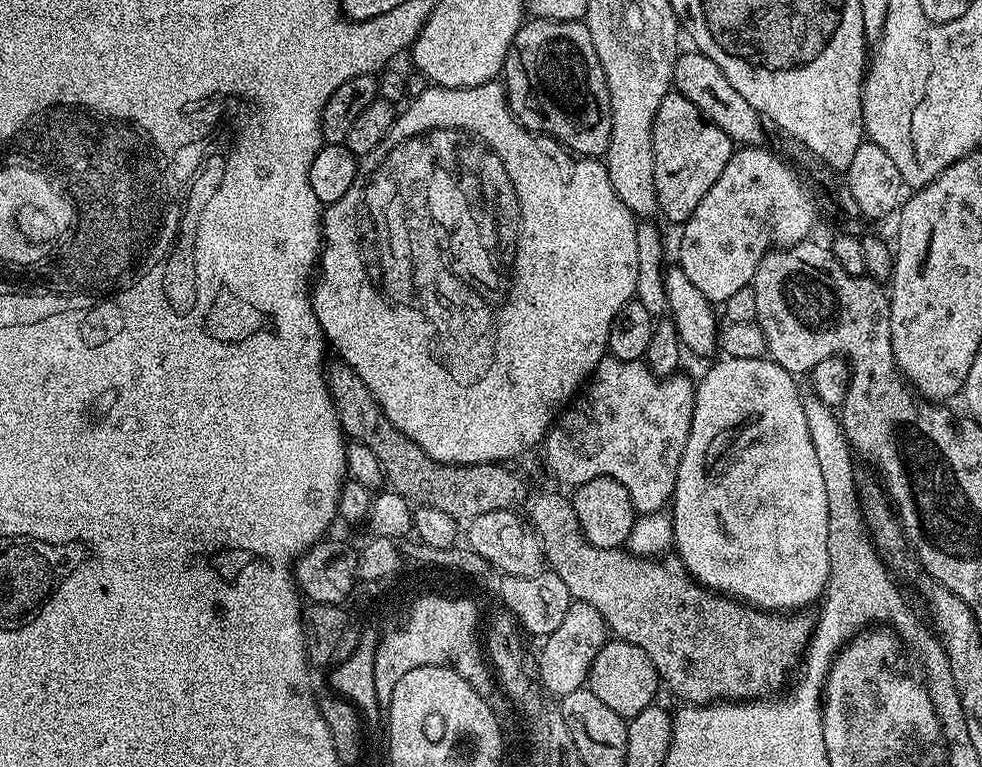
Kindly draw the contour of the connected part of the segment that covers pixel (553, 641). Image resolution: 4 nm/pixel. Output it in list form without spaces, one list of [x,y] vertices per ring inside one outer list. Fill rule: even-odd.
[[[573,600],[572,605],[566,610],[561,624],[549,634],[543,637],[538,654],[538,667],[540,682],[543,691],[549,697],[562,698],[574,690],[585,687],[588,683],[590,666],[594,666],[594,658],[598,658],[598,650],[609,639],[610,633],[602,614],[590,606],[590,602]]]

